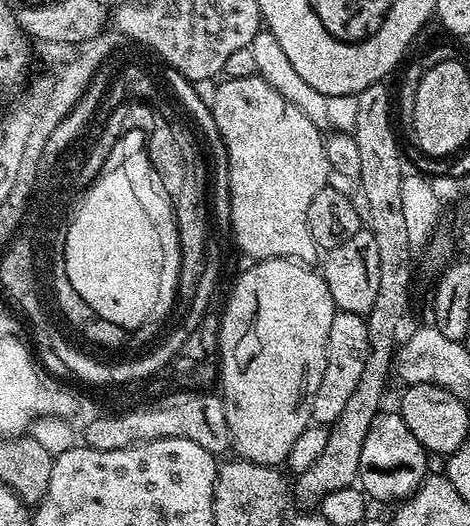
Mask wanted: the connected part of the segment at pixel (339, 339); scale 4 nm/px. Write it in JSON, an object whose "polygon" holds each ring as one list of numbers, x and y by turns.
{"polygon":[[338,310,331,321,331,333,327,337,327,357,329,362,325,364,325,372,319,381,319,389,315,389,313,398,312,422,317,425,331,425,343,413,343,405,347,405,347,399,355,393,365,376,365,366,369,364,369,337,368,325,365,315,356,315,351,311]]}

